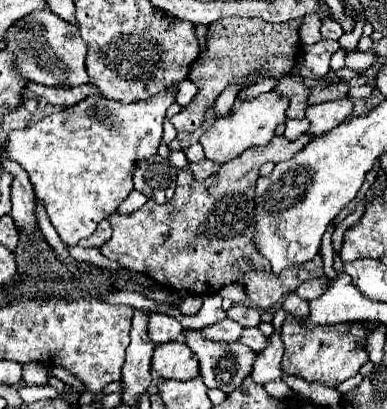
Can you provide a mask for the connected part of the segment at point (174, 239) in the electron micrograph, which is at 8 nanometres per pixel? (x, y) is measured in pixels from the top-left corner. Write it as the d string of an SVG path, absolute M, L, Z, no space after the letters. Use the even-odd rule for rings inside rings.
M300 135L296 141L274 137L266 147L244 151L238 159L222 165L218 173L200 181L194 181L192 175L182 169L178 173L176 193L168 203L158 205L154 201L146 201L130 215L120 215L118 211L108 215L112 237L104 243L104 255L132 271L148 275L168 289L184 289L192 295L204 297L216 295L224 285L238 283L246 289L256 307L268 309L276 305L302 281L324 277L322 257L318 253L304 265L294 265L280 273L270 271L268 259L264 259L254 245L254 187L258 169L264 163L288 161L312 139L314 137L310 135Z

